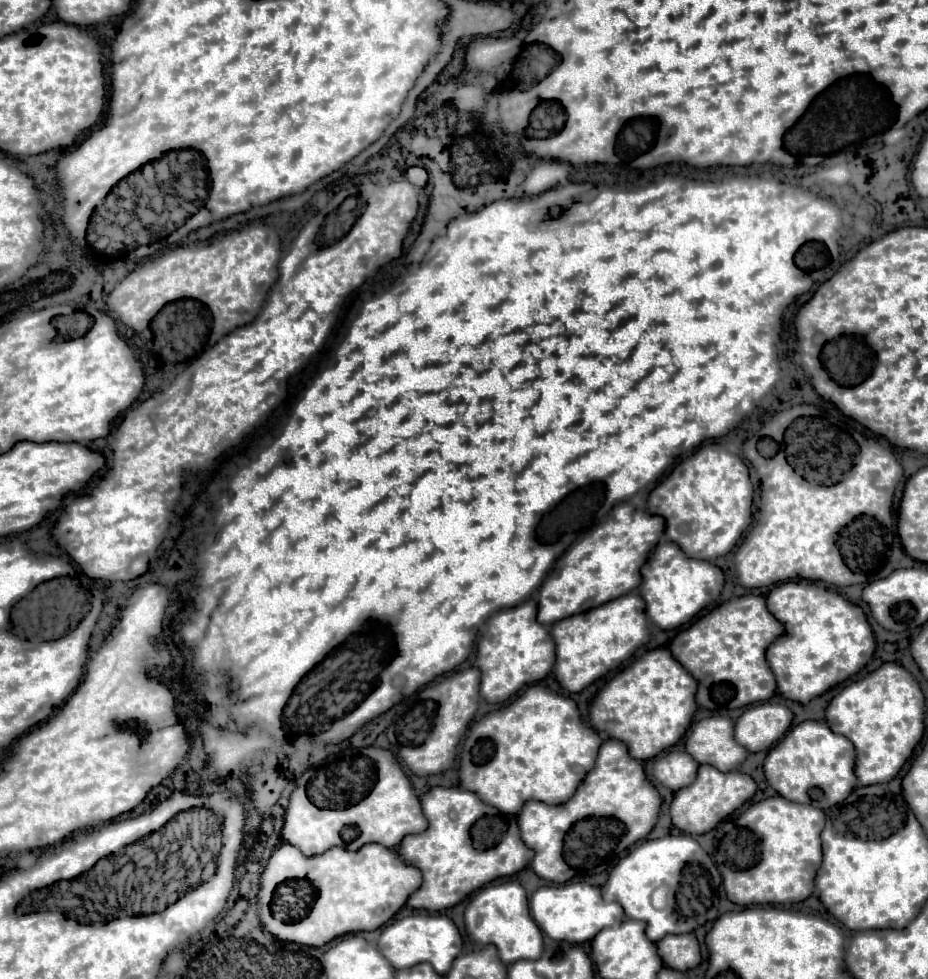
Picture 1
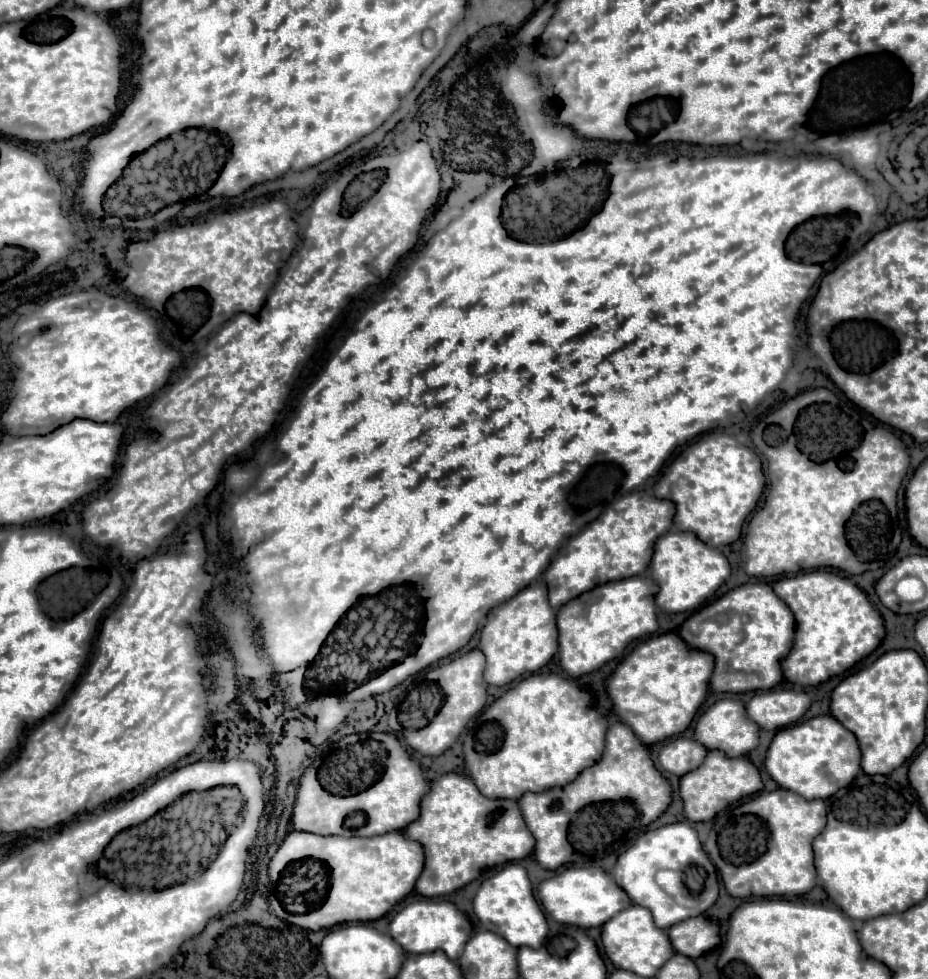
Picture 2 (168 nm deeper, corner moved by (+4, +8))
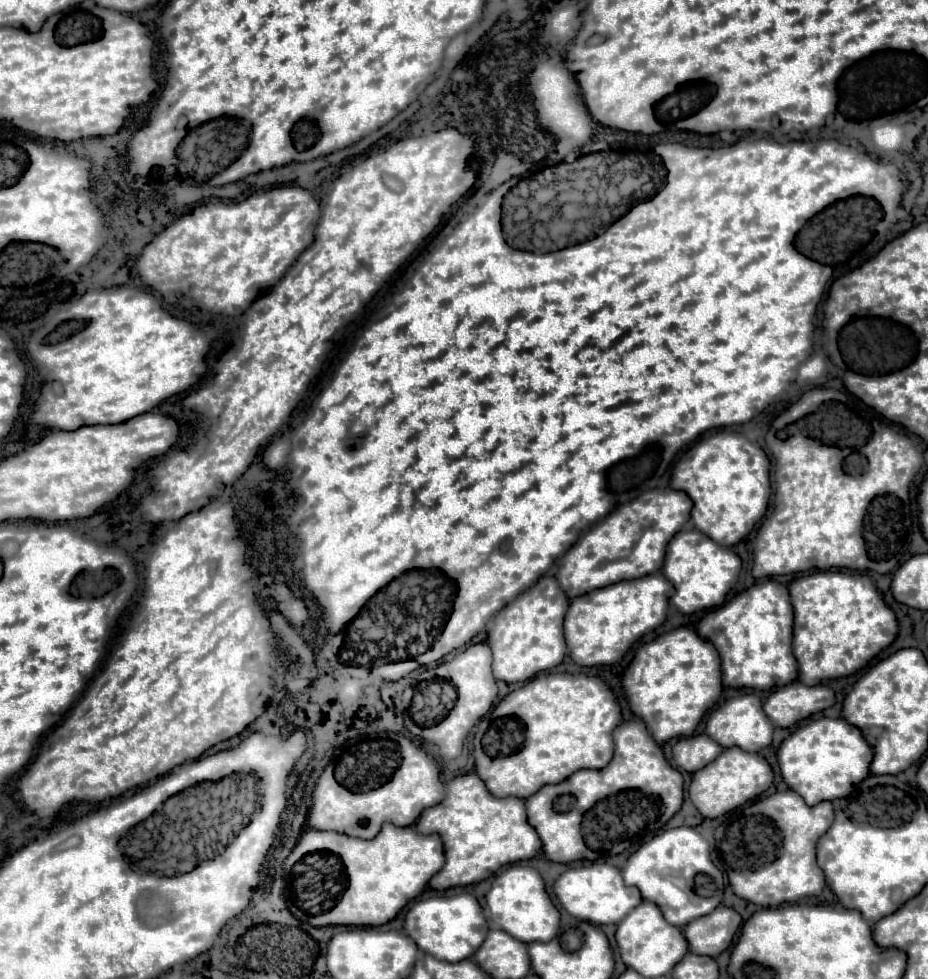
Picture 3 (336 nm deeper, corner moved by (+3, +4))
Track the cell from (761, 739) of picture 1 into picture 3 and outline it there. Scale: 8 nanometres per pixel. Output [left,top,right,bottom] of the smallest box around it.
[763,681,835,729]

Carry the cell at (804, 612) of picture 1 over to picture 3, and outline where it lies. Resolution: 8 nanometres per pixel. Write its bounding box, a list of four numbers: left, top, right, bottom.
[789,571,897,685]

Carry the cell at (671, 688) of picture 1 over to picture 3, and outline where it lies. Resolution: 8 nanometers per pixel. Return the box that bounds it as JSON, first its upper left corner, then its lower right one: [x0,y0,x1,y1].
[621,627,723,745]

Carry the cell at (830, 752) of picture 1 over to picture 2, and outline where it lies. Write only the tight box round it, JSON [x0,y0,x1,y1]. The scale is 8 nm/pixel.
[764,717,860,799]

